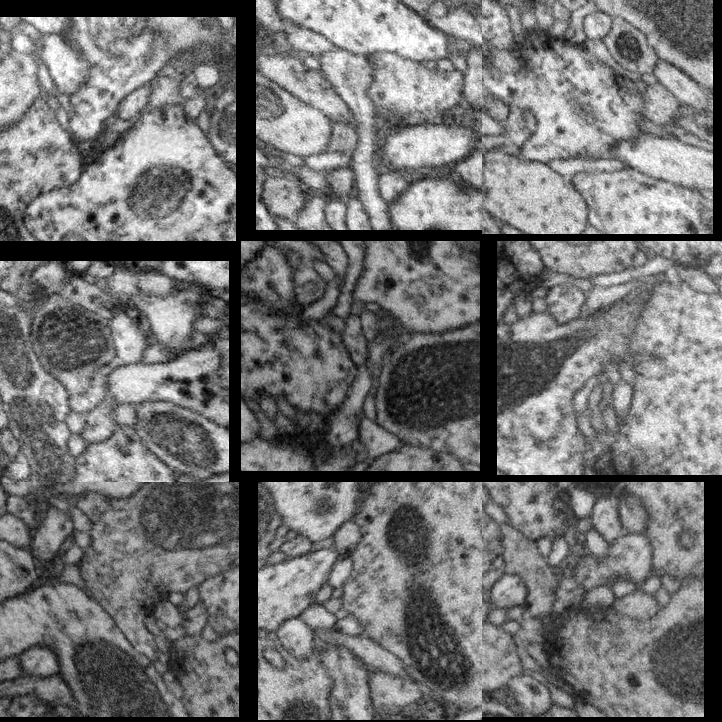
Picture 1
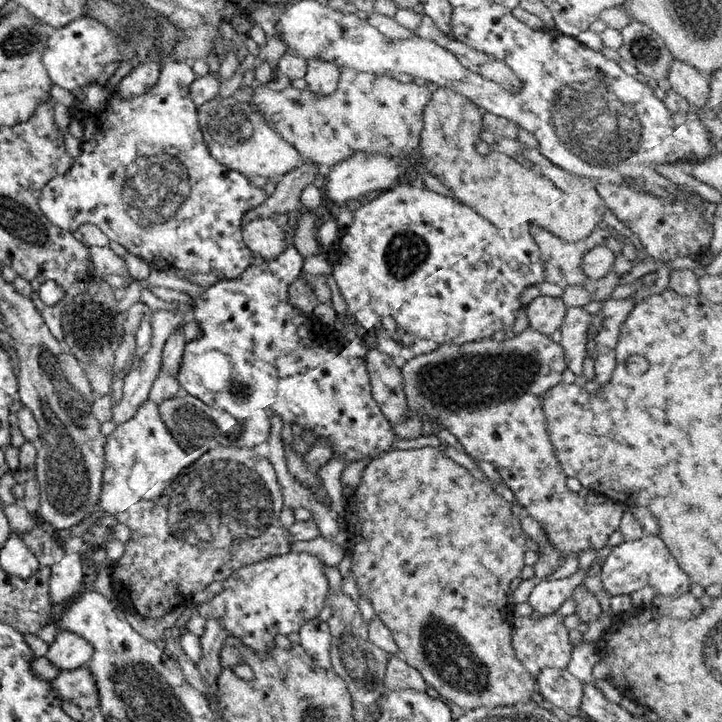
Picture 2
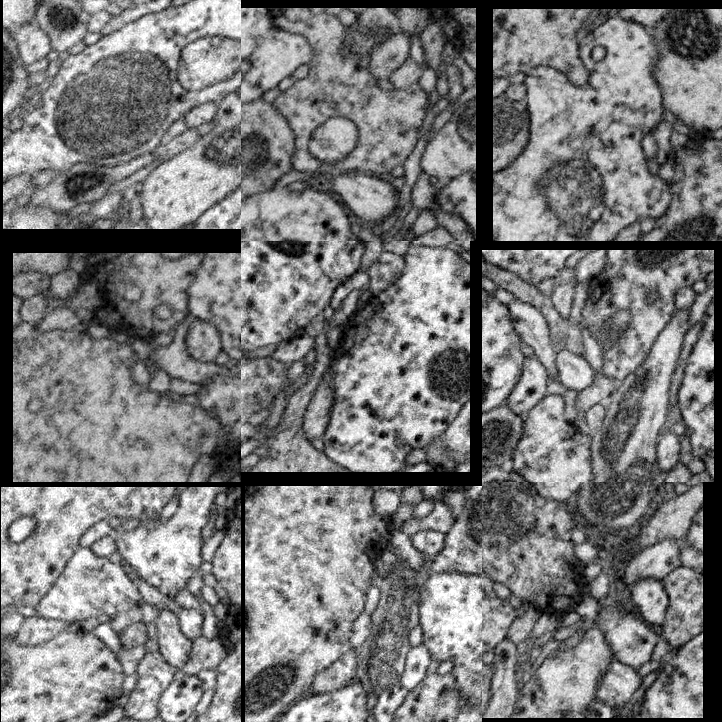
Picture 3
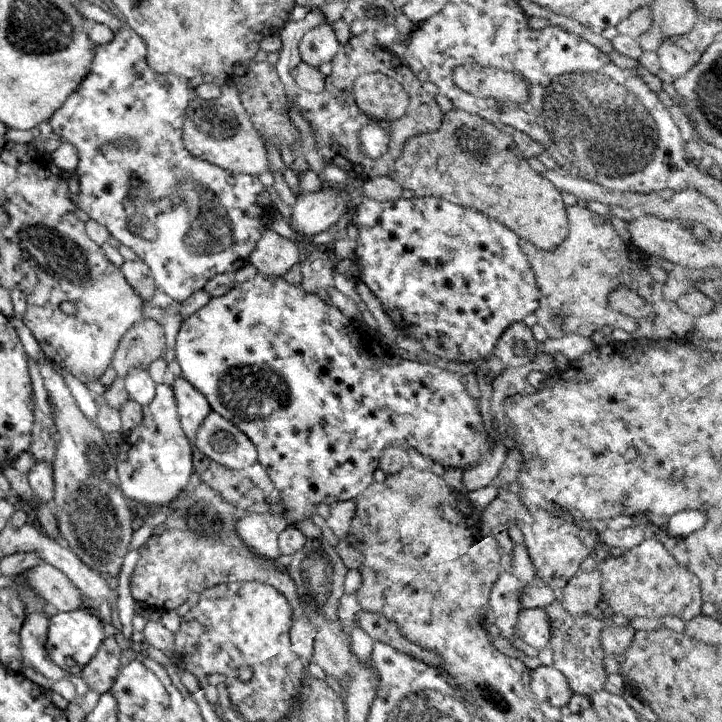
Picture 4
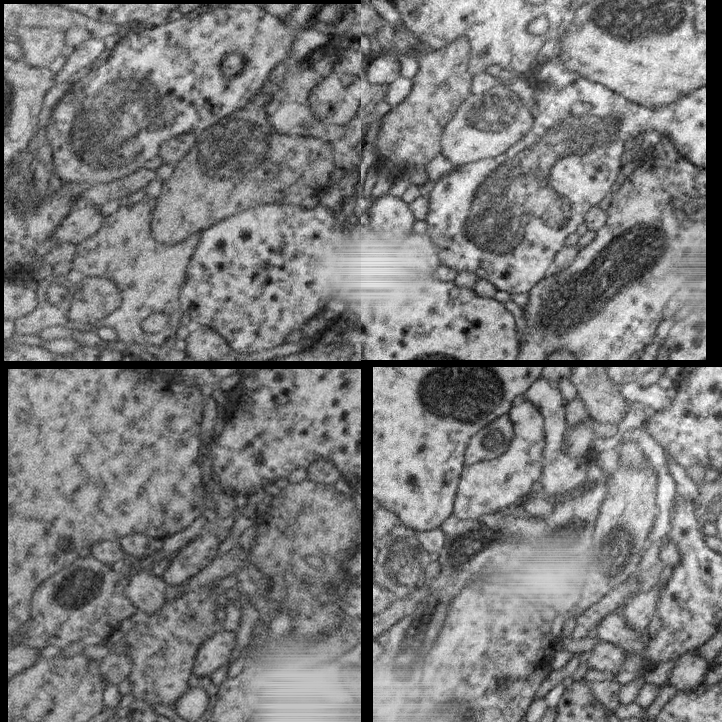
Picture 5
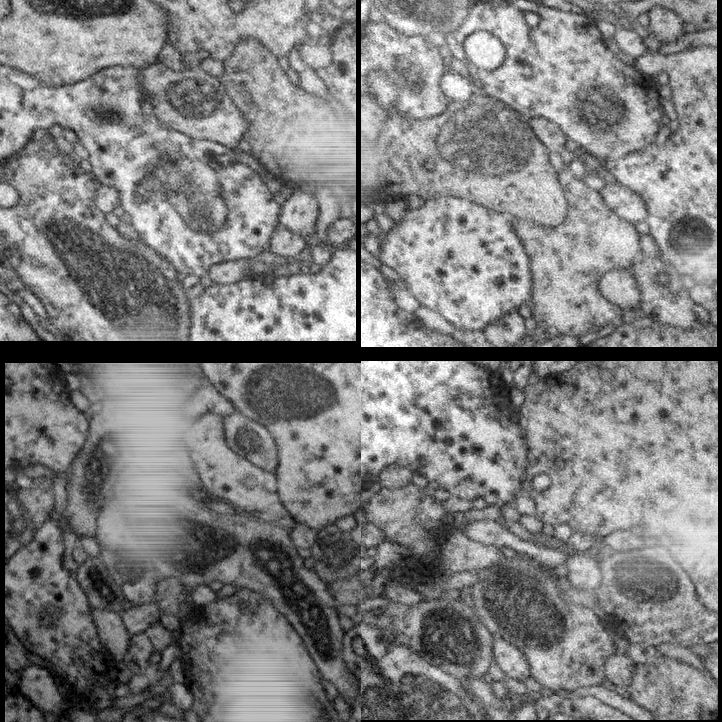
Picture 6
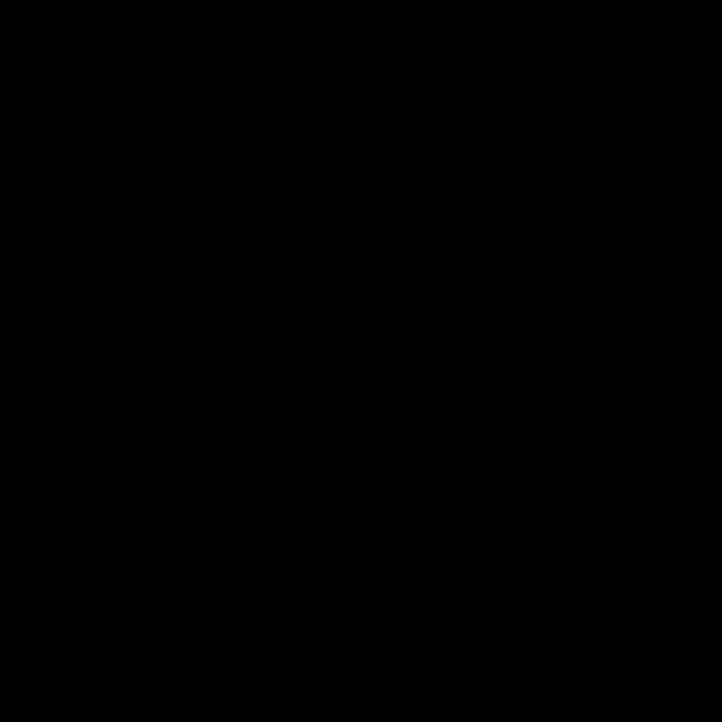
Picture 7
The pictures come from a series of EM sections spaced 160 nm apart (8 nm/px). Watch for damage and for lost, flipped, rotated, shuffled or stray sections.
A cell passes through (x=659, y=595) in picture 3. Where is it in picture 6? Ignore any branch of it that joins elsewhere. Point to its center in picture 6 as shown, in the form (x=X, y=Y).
(x=36, y=684)

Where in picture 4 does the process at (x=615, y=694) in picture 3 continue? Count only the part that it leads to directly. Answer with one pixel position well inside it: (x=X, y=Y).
(x=99, y=675)

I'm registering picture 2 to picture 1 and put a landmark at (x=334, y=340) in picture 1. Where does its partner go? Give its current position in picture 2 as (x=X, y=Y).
(x=314, y=356)

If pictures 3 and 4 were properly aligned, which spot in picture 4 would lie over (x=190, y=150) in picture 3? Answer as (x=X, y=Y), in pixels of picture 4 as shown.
(x=523, y=169)

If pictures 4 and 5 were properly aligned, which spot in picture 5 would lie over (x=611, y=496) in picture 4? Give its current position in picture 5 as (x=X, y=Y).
(x=127, y=510)

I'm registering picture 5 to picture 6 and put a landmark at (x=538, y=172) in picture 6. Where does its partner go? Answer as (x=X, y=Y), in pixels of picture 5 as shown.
(x=181, y=189)

